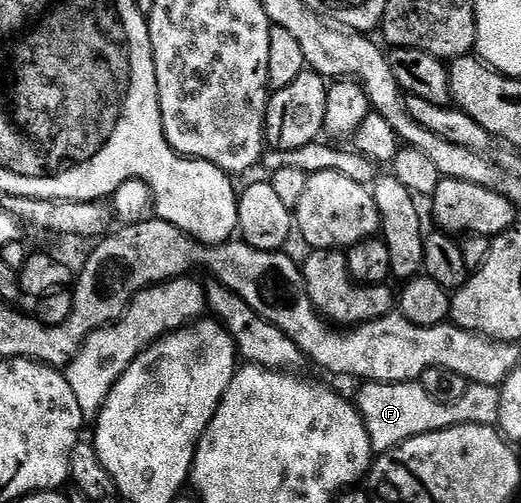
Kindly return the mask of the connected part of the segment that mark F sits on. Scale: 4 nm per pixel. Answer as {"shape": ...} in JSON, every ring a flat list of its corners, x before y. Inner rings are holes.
{"shape":[[368,382,360,385,357,409,369,432,372,451,382,452,399,446,405,440,451,426,495,426,499,421,500,387,485,384,468,385,457,404,441,404,414,382]]}

